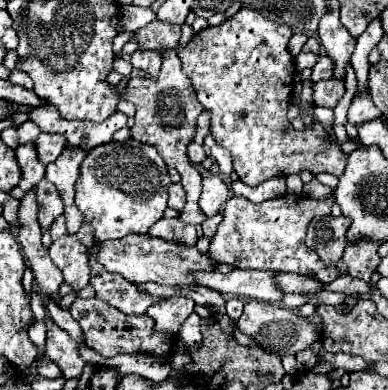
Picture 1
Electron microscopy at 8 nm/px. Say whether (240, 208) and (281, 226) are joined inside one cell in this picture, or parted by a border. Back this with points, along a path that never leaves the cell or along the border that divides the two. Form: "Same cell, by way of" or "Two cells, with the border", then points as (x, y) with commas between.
Same cell, by way of (247, 219)

